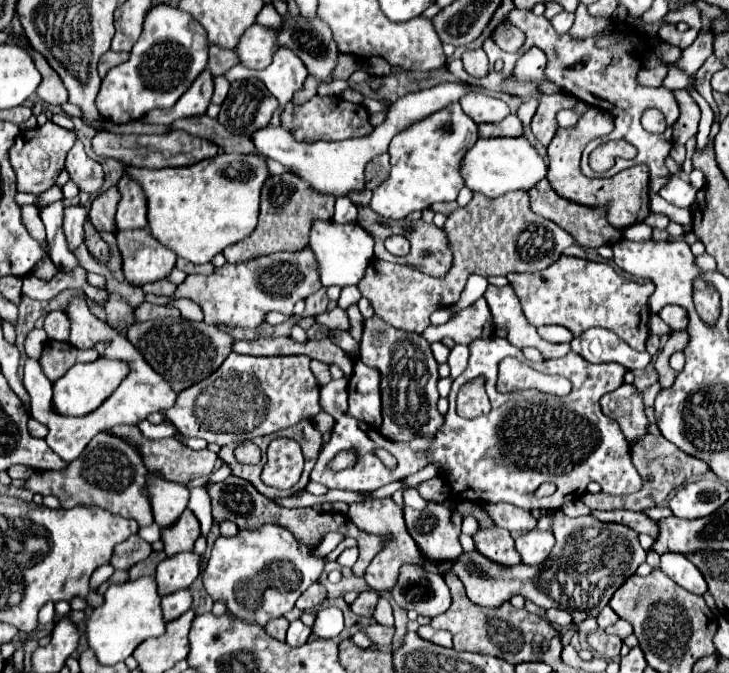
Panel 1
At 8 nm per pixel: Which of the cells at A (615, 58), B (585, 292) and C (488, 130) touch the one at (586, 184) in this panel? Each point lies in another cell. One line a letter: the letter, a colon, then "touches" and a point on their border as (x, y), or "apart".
A: touches (592, 140)
B: apart
C: apart

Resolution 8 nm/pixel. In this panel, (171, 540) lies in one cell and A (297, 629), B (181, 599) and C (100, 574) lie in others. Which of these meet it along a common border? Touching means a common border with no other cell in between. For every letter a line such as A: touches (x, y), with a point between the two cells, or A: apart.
A: apart
B: apart
C: apart

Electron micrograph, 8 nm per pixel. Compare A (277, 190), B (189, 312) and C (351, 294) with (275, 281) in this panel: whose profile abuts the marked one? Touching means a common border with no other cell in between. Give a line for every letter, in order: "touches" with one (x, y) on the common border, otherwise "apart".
A: touches (267, 254)
B: touches (193, 302)
C: apart

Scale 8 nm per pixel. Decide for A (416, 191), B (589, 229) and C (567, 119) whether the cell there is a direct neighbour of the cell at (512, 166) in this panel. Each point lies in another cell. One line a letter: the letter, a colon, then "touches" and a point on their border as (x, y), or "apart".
A: touches (462, 162)
B: touches (535, 184)
C: apart

